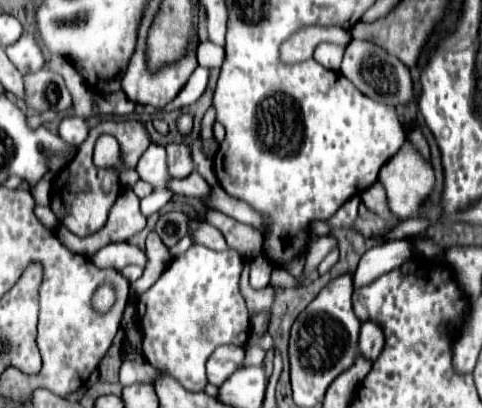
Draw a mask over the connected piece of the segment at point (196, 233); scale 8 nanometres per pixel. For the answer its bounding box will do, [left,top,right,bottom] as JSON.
[190,219,228,251]

